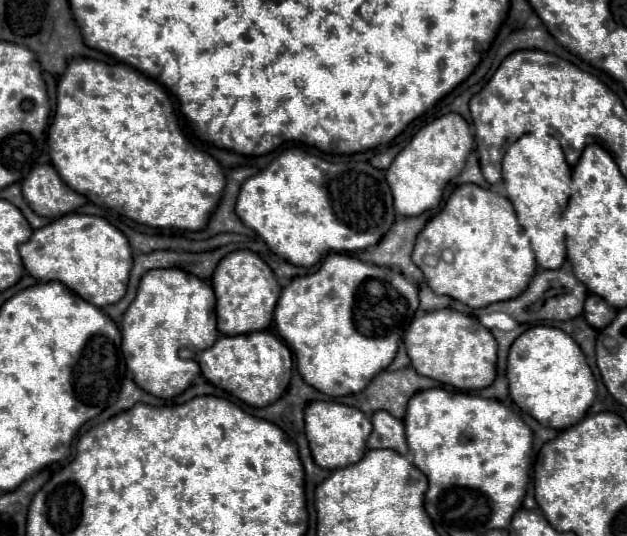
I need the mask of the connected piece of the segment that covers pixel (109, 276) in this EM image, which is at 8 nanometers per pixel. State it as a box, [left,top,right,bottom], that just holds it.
[19,213,133,307]

